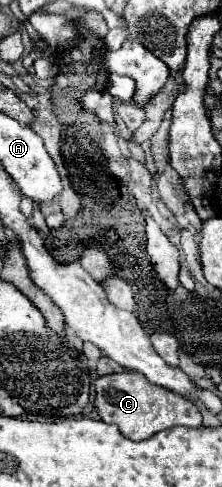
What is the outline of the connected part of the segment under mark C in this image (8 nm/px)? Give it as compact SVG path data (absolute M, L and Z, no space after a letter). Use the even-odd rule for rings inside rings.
M123 371L117 375L99 377L95 381L95 393L97 393L95 407L99 417L105 423L117 425L119 431L133 441L149 439L151 435L177 425L201 427L201 413L195 403L173 391L167 391L165 387L149 383L141 373L135 371Z

